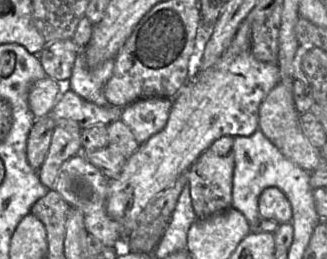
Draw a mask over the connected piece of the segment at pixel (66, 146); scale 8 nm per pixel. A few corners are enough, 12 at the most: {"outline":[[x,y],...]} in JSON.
{"outline":[[73,121],[56,126],[40,181],[54,190],[62,164],[82,152]]}

